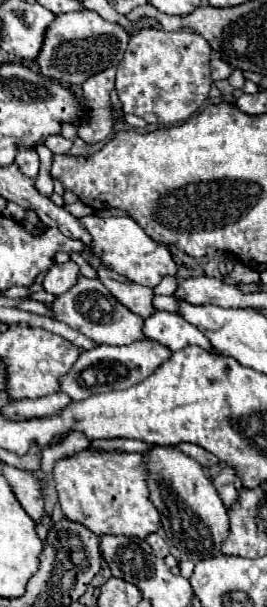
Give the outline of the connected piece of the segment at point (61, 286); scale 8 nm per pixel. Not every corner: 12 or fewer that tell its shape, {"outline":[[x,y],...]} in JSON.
{"outline":[[55,263],[45,279],[43,289],[63,295],[77,281],[79,267]]}

